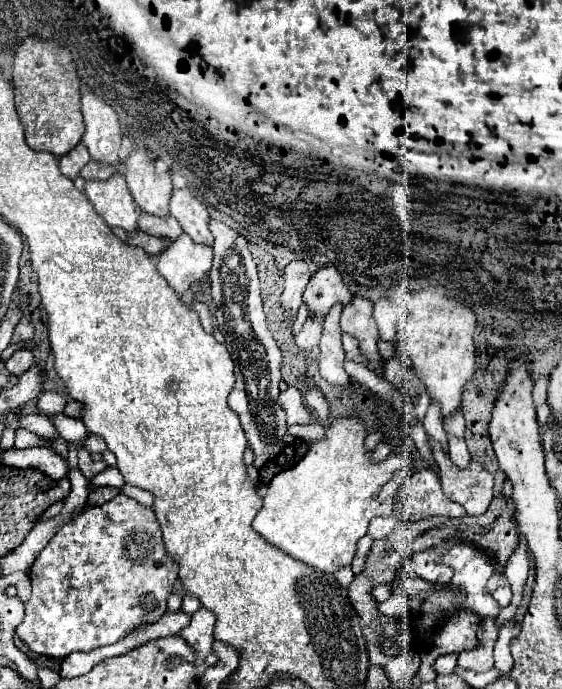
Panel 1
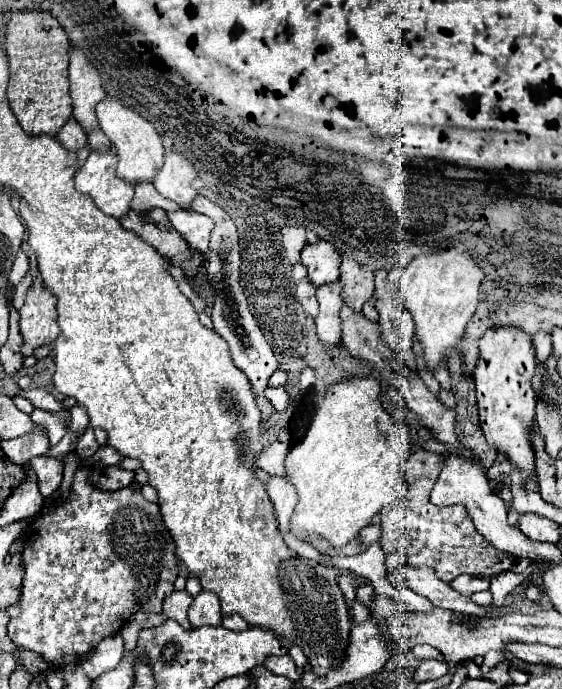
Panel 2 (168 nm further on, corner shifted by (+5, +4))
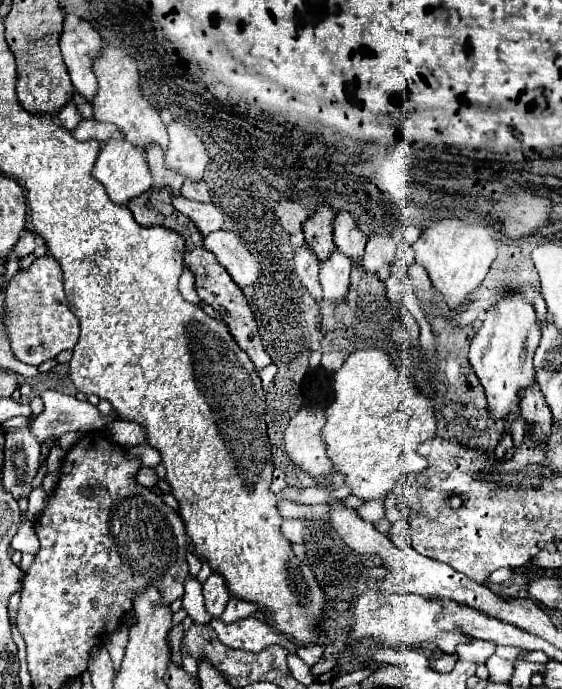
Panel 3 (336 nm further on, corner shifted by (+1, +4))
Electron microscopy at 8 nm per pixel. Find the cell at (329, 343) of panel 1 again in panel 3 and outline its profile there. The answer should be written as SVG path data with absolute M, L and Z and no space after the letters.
M336 250L322 266L320 266L320 284L324 290L324 300L330 304L340 304L348 294L350 280L350 258Z

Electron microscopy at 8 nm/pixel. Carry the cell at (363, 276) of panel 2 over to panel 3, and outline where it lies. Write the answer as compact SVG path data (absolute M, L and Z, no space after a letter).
M346 212L336 214L336 220L334 220L334 244L338 246L340 252L346 252L346 256L352 260L356 270L364 276L362 236L364 236L364 232L360 232L356 228L354 218L350 214L346 214Z

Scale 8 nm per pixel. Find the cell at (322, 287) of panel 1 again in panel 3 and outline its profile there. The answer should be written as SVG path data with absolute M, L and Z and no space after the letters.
M320 206L306 222L304 222L304 236L306 246L312 250L312 254L318 258L318 262L328 260L328 256L336 250L336 244L332 240L332 208Z

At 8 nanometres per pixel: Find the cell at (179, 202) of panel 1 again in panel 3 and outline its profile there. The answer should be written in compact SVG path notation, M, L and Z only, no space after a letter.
M172 122L168 126L168 136L170 144L164 156L166 168L180 172L184 180L202 180L204 168L208 164L208 154L204 150L202 140L194 134L190 126L182 122Z

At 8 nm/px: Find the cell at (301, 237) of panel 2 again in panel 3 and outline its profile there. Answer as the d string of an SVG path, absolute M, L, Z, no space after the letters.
M290 200L277 201L276 215L280 224L290 234L302 232L302 224L310 216L308 210L302 204L290 202Z

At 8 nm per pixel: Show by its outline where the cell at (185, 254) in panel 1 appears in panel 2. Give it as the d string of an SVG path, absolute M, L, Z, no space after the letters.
M176 210L176 212L168 212L168 218L172 226L184 236L184 240L192 250L198 250L202 254L208 252L210 232L214 228L214 222L208 216L188 210Z

